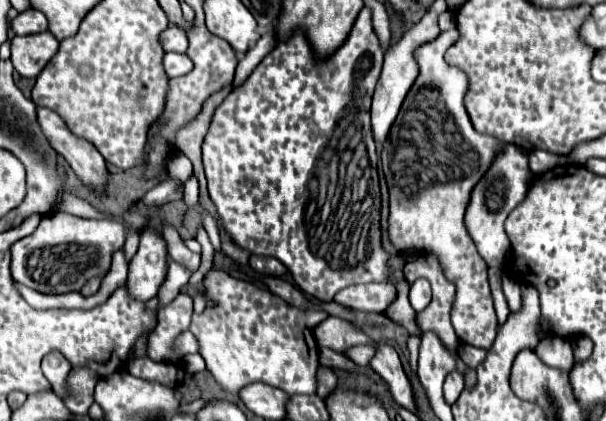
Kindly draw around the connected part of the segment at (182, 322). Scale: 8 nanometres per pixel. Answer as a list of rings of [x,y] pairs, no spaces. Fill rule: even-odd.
[[[177,296],[169,306],[159,310],[159,322],[149,336],[147,356],[157,362],[179,362],[173,354],[173,340],[189,330],[193,314],[193,302],[189,296]]]

